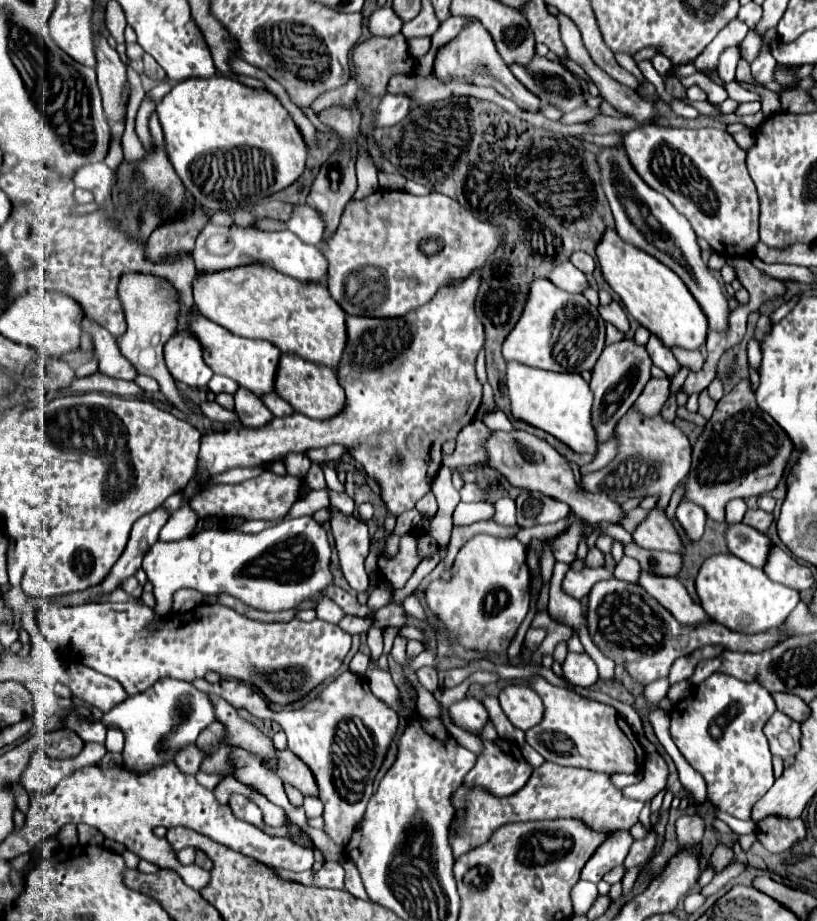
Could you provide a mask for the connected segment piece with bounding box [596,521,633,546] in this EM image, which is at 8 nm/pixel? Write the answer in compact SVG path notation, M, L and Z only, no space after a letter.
M603 521L596 526L601 530L601 535L609 535L624 546L633 541L632 535L618 524Z

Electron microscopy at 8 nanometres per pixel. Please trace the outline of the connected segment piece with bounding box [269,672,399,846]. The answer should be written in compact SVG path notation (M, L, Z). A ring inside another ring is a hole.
M343 672L323 690L323 694L317 700L309 702L301 710L281 710L281 712L273 712L269 718L281 724L281 728L287 734L289 750L297 754L315 776L319 798L325 804L325 812L323 812L325 832L339 846L347 844L355 824L361 820L365 812L365 806L373 794L375 776L383 764L383 758L389 748L389 742L393 740L393 734L397 732L397 724L399 724L397 712L389 708L383 700L373 696L373 692L369 690L367 678L361 678L353 672Z

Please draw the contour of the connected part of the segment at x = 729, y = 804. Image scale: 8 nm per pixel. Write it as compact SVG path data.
M719 672L695 688L697 690L691 692L695 696L685 698L681 706L677 702L673 710L669 712L671 714L671 738L681 750L681 754L687 758L687 762L697 772L703 774L707 782L707 800L721 812L727 812L741 820L749 820L751 804L755 804L755 800L759 800L759 796L763 796L773 784L773 770L775 778L781 776L783 772L783 768L779 768L777 772L775 766L771 766L769 742L763 734L765 722L775 712L775 702L763 686L755 682L741 682L741 680L735 680L733 676L723 676Z

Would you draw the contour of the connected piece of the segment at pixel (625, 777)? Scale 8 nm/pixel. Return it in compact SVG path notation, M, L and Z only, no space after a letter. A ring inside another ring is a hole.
M615 773L610 776L610 780L612 784L619 789L624 788L625 786L636 784L641 782L643 776L639 776L638 774L620 774Z

